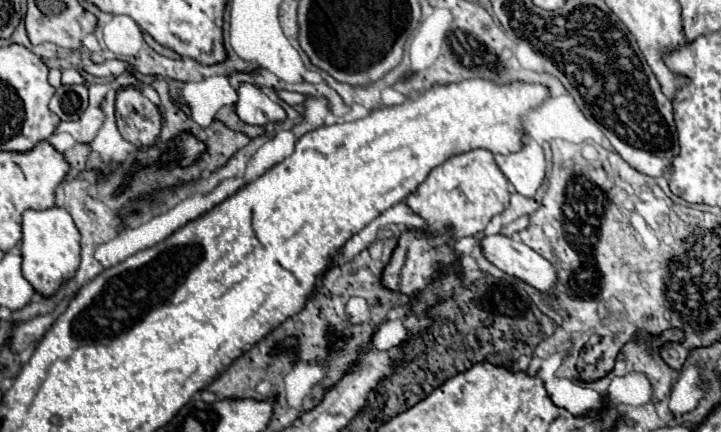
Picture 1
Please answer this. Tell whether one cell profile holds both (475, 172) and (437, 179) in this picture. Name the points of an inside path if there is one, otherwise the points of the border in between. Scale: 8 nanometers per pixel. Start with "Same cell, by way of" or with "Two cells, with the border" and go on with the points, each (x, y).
Same cell, by way of (448, 179)

